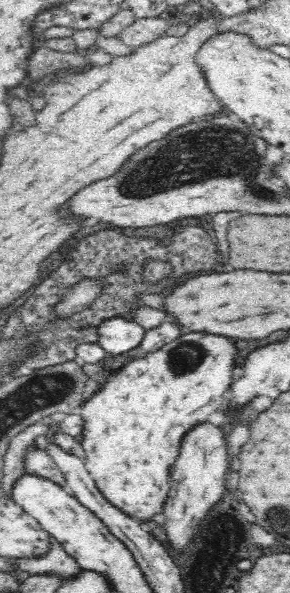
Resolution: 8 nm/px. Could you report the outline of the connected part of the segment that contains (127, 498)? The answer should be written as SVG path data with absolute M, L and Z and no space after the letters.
M207 333L183 335L179 341L167 343L165 347L107 373L106 382L79 407L78 412L84 421L80 443L83 455L79 458L100 495L112 507L138 522L151 521L155 515L163 513L172 483L169 471L175 463L179 441L183 433L195 425L195 421L207 421L209 415L226 402L230 385L237 374L235 369L231 373L233 355L235 349L225 337Z

